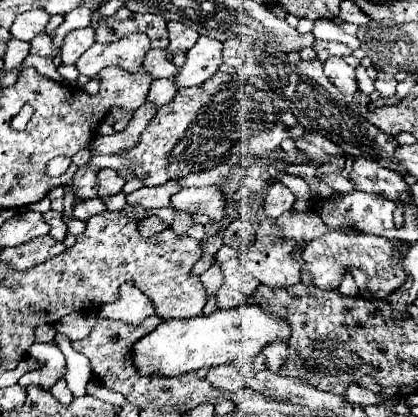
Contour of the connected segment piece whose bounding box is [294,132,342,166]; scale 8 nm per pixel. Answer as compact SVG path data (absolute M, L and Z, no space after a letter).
M316 132L294 138L294 144L300 152L304 152L310 158L310 162L316 162L318 166L322 162L326 162L326 156L342 154L342 150L338 146L334 146L328 138L324 138L322 134L316 134Z

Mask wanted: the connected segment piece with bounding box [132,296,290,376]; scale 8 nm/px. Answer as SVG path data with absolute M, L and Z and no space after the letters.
M246 296L242 304L216 310L210 316L196 316L188 320L166 320L154 332L144 336L134 344L134 366L140 374L158 374L158 376L178 376L184 372L212 368L226 364L238 356L242 348L248 348L248 356L260 354L272 342L288 342L290 324L282 318L266 312L252 296Z

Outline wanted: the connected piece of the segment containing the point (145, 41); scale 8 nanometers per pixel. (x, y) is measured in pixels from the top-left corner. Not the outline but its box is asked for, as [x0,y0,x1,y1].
[76,32,150,78]

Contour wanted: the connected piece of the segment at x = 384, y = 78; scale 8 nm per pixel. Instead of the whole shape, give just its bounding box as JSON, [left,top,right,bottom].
[374,72,396,96]

